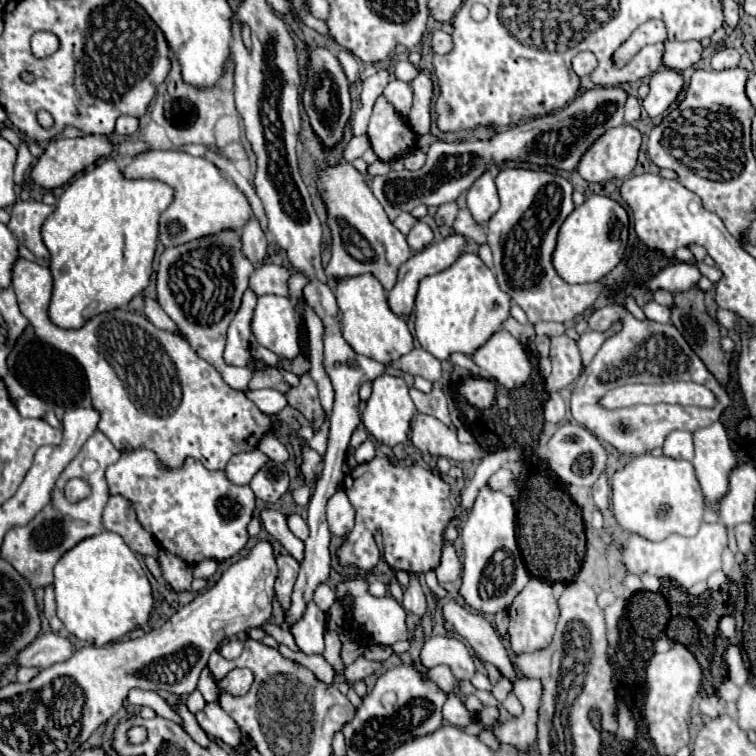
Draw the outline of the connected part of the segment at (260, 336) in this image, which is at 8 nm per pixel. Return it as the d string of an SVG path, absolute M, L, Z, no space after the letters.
M262 295L254 309L252 333L258 343L284 359L294 359L300 353L298 317L290 297Z

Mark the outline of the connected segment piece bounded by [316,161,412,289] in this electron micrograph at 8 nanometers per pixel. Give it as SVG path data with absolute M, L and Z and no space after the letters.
M350 163L318 169L318 197L326 205L328 227L332 233L332 259L326 265L328 277L346 277L374 273L384 289L392 289L400 265L412 255L406 237L390 223L384 207L366 185L366 173L358 173Z

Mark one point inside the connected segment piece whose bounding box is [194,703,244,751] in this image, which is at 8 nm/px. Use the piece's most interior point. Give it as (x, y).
(218, 725)

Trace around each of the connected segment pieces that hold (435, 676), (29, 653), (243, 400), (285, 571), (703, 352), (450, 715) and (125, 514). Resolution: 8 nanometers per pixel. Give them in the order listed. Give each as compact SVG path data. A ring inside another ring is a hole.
M436 665L436 667L432 667L428 673L424 673L424 677L430 677L444 693L450 693L452 689L458 687L458 681L454 679L454 675L452 675L448 665Z
M42 633L36 637L32 647L26 647L18 655L18 665L22 667L50 667L54 663L62 663L74 655L74 645L64 633Z
M18 257L12 267L12 289L18 299L22 315L34 327L34 333L48 345L62 353L72 355L84 367L88 393L92 395L92 405L100 411L98 429L114 443L118 451L128 449L150 449L158 455L164 469L180 469L188 457L198 459L208 470L224 470L226 463L236 453L254 451L264 435L274 431L274 419L262 413L244 391L232 389L222 375L204 359L200 359L190 345L174 333L154 327L144 315L120 309L110 313L100 313L92 317L82 329L60 329L48 319L48 303L52 293L52 275L48 267L34 261ZM104 323L104 353L100 349L100 327Z
M278 555L276 565L278 565L278 577L276 577L274 591L276 591L280 605L288 607L288 599L292 595L292 587L296 583L296 575L298 575L300 565L296 563L296 559L292 559L292 555Z
M692 285L688 291L674 293L674 305L670 307L672 325L684 335L684 339L690 343L690 347L696 351L696 355L706 363L706 367L712 371L712 375L722 385L726 385L730 379L730 361L724 357L724 351L720 347L720 325L716 323L716 319L710 317L708 309L704 305L704 297L706 297L706 293L698 285Z
M448 695L448 701L444 703L442 713L444 713L444 719L454 727L466 727L470 723L470 713L456 695Z
M112 495L108 499L108 505L104 507L102 521L104 521L104 527L112 533L118 533L132 551L136 551L140 555L156 557L156 553L158 553L156 541L140 525L136 511L128 499L124 499L122 495Z

